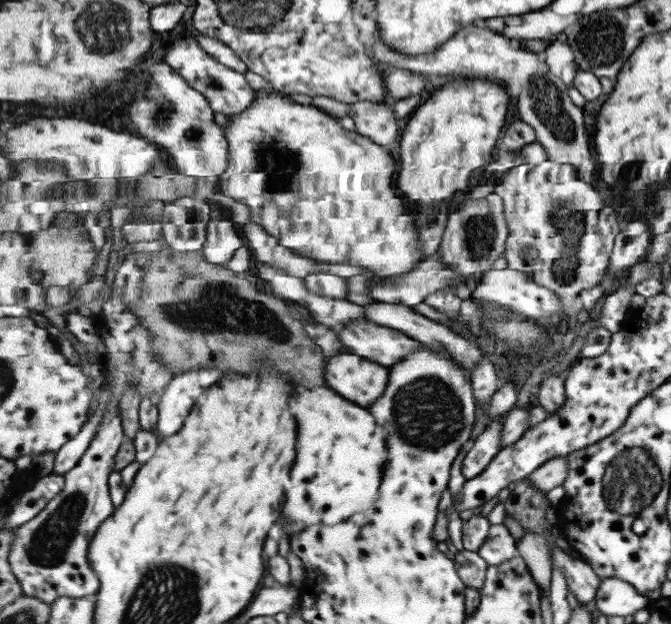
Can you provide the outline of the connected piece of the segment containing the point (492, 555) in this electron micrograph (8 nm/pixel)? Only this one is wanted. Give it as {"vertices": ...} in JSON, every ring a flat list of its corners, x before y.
{"vertices":[[504,523,491,526,489,536,478,553,488,566,502,566,521,555,517,540]]}

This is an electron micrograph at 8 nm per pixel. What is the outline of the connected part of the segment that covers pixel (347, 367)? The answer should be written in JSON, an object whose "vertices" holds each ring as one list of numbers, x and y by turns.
{"vertices":[[339,354,327,360,327,384,345,398,367,406,381,398,390,381,390,370,382,364,357,356]]}

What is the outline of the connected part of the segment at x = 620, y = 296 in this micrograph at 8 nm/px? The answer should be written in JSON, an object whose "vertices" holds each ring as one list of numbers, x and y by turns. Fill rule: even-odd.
{"vertices":[[634,286,619,287,616,291,606,297,600,312,600,325,607,330,619,332,624,328,623,320,631,311,631,296,635,296,637,290]]}

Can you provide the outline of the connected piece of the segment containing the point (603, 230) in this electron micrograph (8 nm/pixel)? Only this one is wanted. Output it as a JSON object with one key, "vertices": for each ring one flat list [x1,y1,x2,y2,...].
{"vertices":[[549,159,539,165,520,165,507,171,496,182,495,193,505,202,504,214,509,226,505,258,509,268,527,273,537,284,555,291,566,311,573,306,581,290,599,286,610,266,613,244,624,227,615,208,608,208,601,190,581,180,571,167]]}

